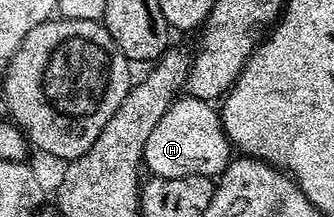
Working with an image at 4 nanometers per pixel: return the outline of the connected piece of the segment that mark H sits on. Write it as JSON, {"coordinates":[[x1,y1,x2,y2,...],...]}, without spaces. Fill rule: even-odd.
{"coordinates":[[184,94,172,101,162,122,154,126,154,134,146,138,142,164,147,171,149,168,152,176,162,178,216,178,228,167,228,152,230,153,230,141,224,132,219,111,207,100,196,100,193,96]]}

